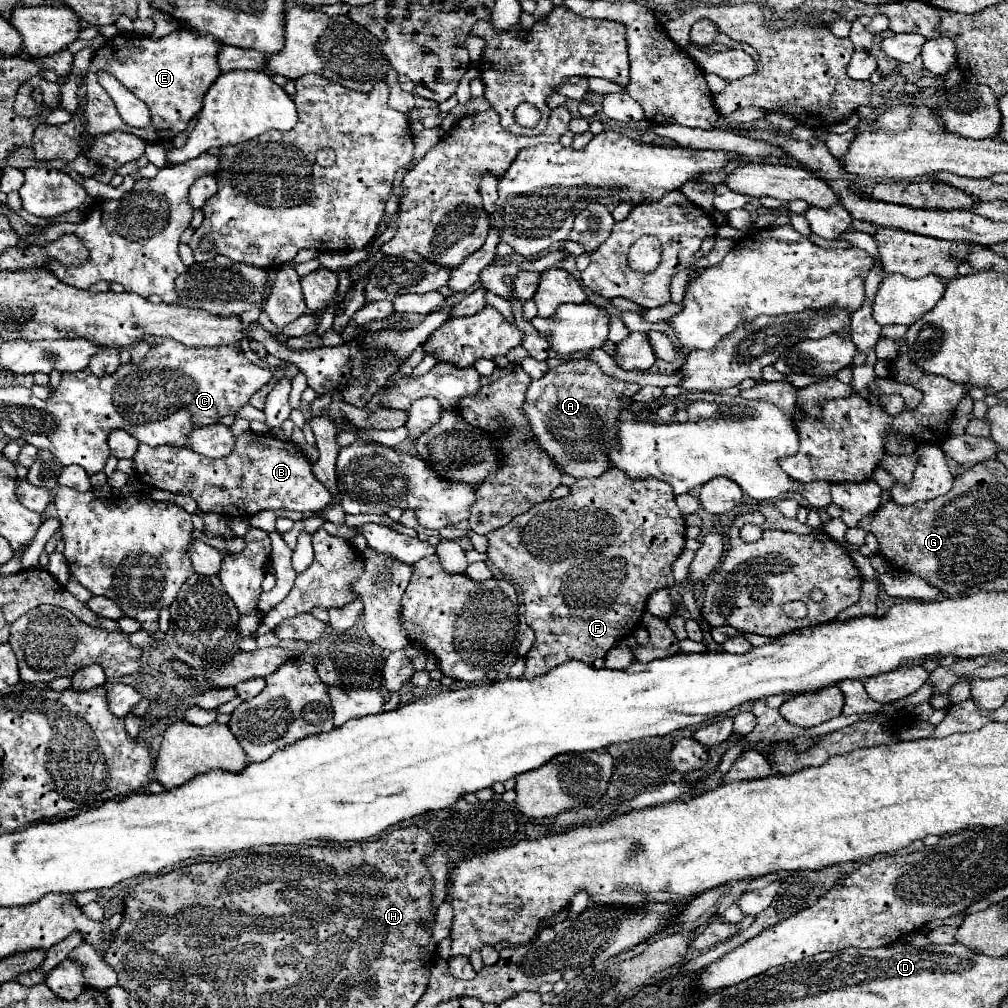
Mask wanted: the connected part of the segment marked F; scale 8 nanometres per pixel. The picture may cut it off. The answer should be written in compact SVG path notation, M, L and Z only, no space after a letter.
M608 469L606 473L602 473L600 477L592 477L592 479L576 479L576 483L570 487L570 495L562 497L562 499L548 499L542 501L534 507L530 507L526 513L514 517L508 525L490 531L488 537L488 559L492 561L494 567L498 567L508 579L512 579L524 595L524 605L526 605L526 621L528 625L536 631L536 641L532 645L532 649L526 653L524 661L526 661L526 669L524 669L524 679L534 679L534 677L542 677L544 673L548 673L550 669L554 669L560 663L578 659L586 665L592 665L594 669L602 669L604 667L604 659L608 649L614 647L616 641L620 641L624 635L632 633L638 625L640 619L644 615L646 609L646 599L650 597L652 591L662 589L662 587L670 587L674 585L674 577L672 577L672 563L676 561L676 557L682 553L686 537L686 521L684 515L680 513L678 505L676 505L676 497L672 493L672 487L664 481L658 479L646 479L640 483L630 483L630 479L624 479L620 475L620 471L612 471Z

